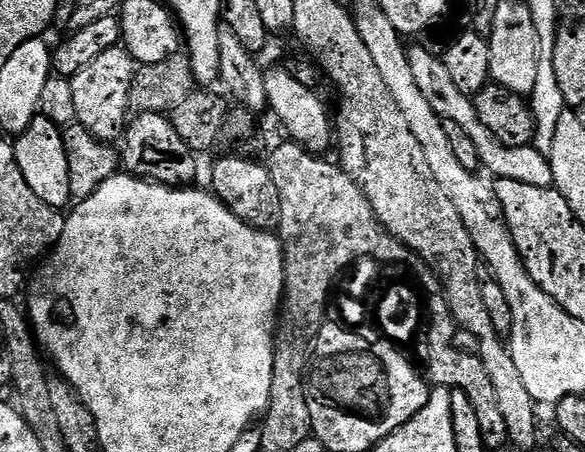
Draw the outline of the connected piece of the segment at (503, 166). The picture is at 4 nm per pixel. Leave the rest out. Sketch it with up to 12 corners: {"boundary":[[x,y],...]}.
{"boundary":[[407,54],[415,82],[440,119],[455,121],[497,179],[553,187],[549,156],[503,145],[451,81],[444,58]]}

